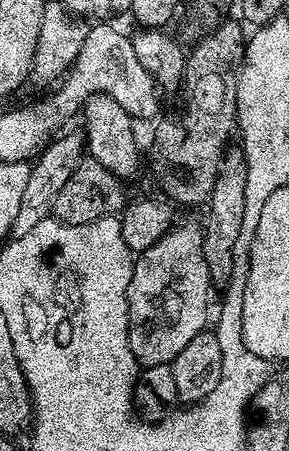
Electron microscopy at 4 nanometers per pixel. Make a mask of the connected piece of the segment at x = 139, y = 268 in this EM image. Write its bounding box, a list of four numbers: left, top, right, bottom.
[128,223,212,365]

